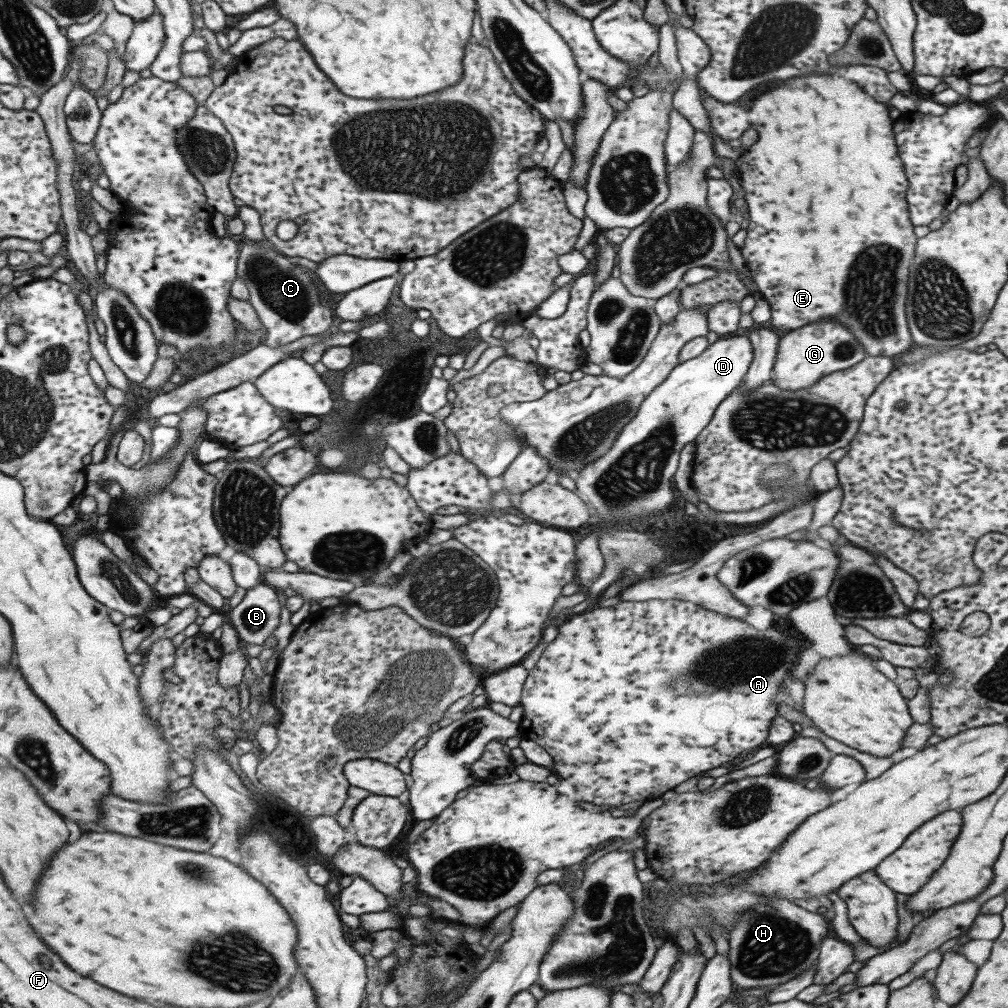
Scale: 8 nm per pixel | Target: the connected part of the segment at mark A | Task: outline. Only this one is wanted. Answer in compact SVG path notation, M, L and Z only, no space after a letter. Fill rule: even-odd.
M646 600L643 602L619 602L611 607L598 607L585 614L575 614L557 627L557 635L547 643L538 661L527 672L521 694L520 706L523 716L518 722L518 737L533 741L552 758L553 774L567 780L583 802L593 802L603 811L623 807L625 804L642 800L643 803L658 801L667 790L672 790L683 780L717 768L723 762L733 760L737 754L761 746L767 738L772 718L777 715L777 706L785 701L781 696L781 684L789 679L789 666L797 660L801 646L770 625L768 629L757 630L744 620L723 616L684 600Z

